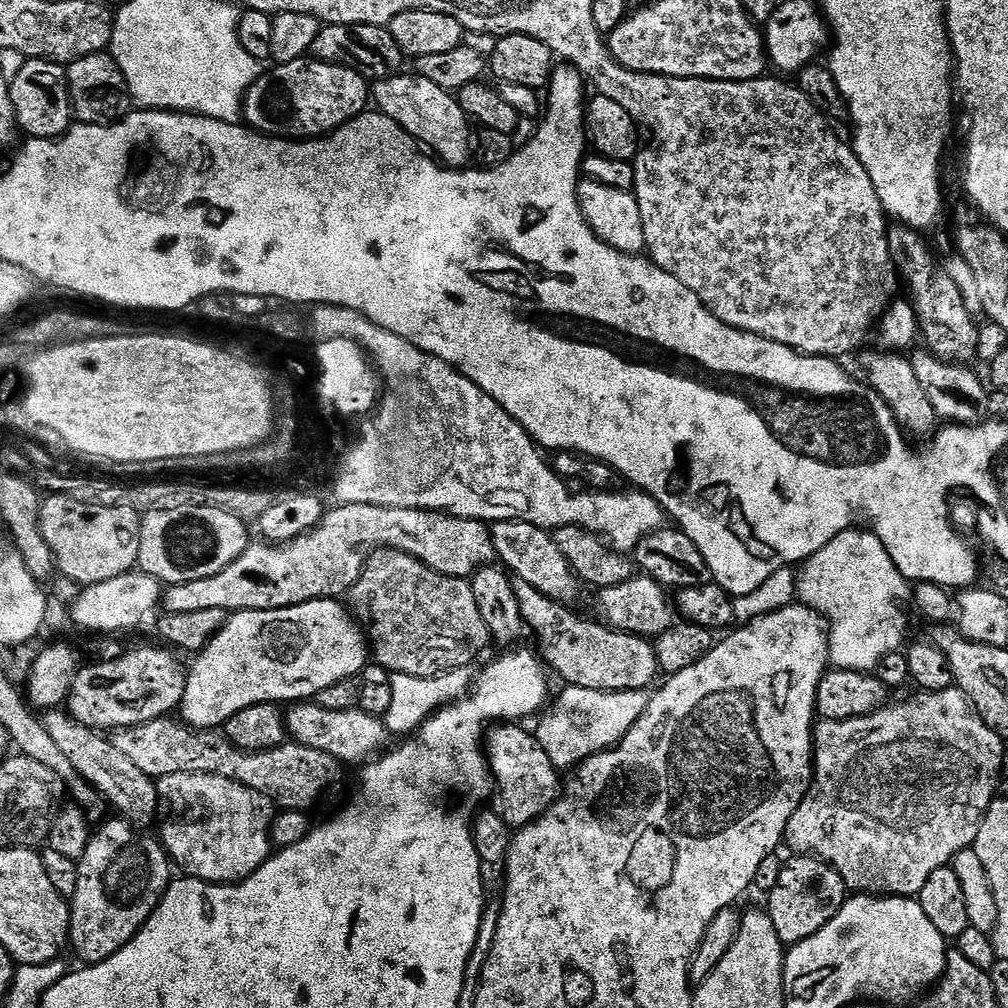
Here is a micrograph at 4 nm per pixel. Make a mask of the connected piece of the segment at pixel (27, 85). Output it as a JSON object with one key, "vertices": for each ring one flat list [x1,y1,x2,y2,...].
{"vertices":[[26,59,18,76,9,83,16,123,25,137,34,140,55,140,74,123,72,97,68,95,68,74,65,65,49,60]]}

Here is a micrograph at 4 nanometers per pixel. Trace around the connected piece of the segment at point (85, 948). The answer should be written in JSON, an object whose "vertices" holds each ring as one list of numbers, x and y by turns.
{"vertices":[[123,818,108,820,100,829,91,833,91,840,86,846,76,865,78,870,78,890,70,897,70,926,68,938,70,952,80,959,81,965,87,966,106,962,106,958,114,958,122,946,126,946,140,933,140,927,154,914,160,904,168,885,174,879,174,865,164,850,164,845,159,839,152,836,143,836,143,831,137,830]]}

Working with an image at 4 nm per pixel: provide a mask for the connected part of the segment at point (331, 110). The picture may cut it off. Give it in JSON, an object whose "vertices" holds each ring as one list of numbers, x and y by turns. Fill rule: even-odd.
{"vertices":[[305,58,276,64,265,71,244,95,242,120,264,136,286,140,323,138,349,124,370,104,370,84,346,66]]}

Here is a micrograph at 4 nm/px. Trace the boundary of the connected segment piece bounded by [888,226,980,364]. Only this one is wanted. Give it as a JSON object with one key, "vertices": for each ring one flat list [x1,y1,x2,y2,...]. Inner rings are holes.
{"vertices":[[892,226,888,230,888,253,892,255,892,263,898,273,899,279,908,287,906,293,912,308,916,312,916,318,920,322,923,339,928,339,932,343,930,347,931,355,938,357,939,360,945,360,951,364,968,364,977,359,978,338,980,330,978,320,972,317,973,309,965,304,958,286,954,286,954,278,947,274,942,274,936,269,936,256,928,249,928,244,923,240,921,233,914,228,905,228,903,226]]}

